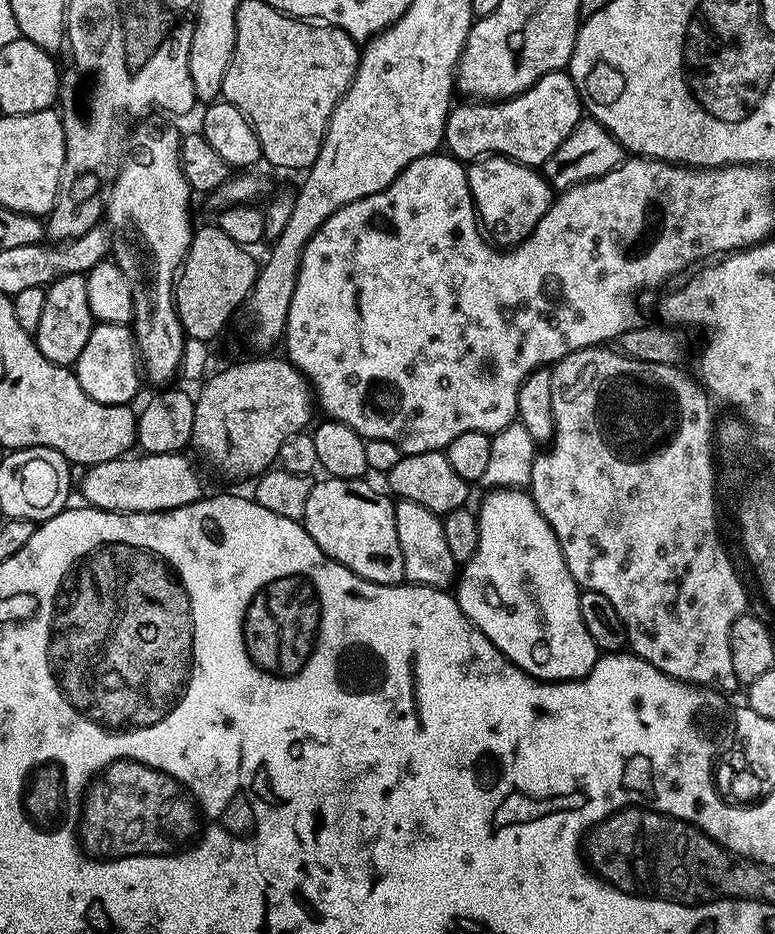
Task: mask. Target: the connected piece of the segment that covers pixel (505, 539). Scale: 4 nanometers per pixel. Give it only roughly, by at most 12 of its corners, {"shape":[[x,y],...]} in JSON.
{"shape":[[527,491],[485,493],[461,610],[526,674],[581,680],[582,589]]}

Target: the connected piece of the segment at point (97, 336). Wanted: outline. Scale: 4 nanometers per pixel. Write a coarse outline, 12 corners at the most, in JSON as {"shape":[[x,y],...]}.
{"shape":[[93,323],[74,365],[94,402],[131,405],[138,349],[122,324]]}

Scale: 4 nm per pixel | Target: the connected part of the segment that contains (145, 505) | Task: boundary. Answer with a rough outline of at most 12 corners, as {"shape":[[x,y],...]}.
{"shape":[[184,454],[85,467],[78,492],[103,512],[169,512],[201,499]]}

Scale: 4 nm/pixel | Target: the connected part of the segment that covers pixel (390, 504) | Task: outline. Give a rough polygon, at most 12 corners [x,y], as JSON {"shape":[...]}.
{"shape":[[317,479],[303,525],[375,584],[404,580],[396,505],[367,479]]}

